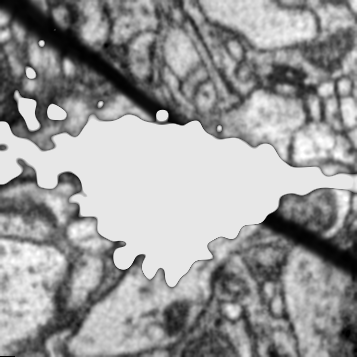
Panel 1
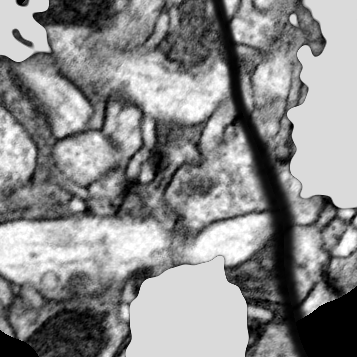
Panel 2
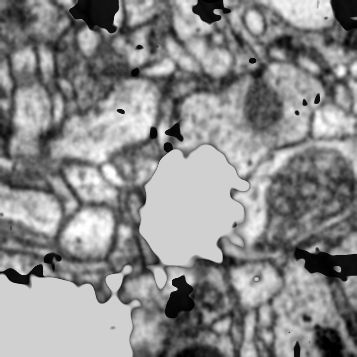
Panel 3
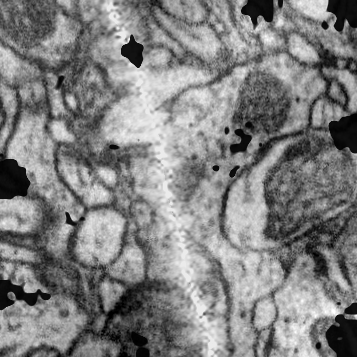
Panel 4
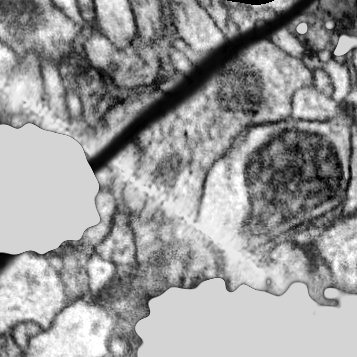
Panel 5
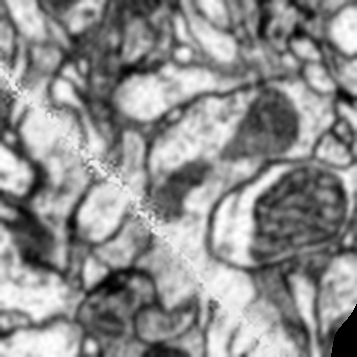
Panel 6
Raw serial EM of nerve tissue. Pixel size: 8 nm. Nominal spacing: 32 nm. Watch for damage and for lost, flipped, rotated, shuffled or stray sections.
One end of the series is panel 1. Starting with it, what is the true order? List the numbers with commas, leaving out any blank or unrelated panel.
1, 2, 3, 5, 4, 6

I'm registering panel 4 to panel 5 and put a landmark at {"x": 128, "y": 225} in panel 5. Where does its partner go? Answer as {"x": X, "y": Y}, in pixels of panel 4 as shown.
{"x": 137, "y": 243}

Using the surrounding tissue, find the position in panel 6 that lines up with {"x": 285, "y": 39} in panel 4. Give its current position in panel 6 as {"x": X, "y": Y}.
{"x": 306, "y": 68}

